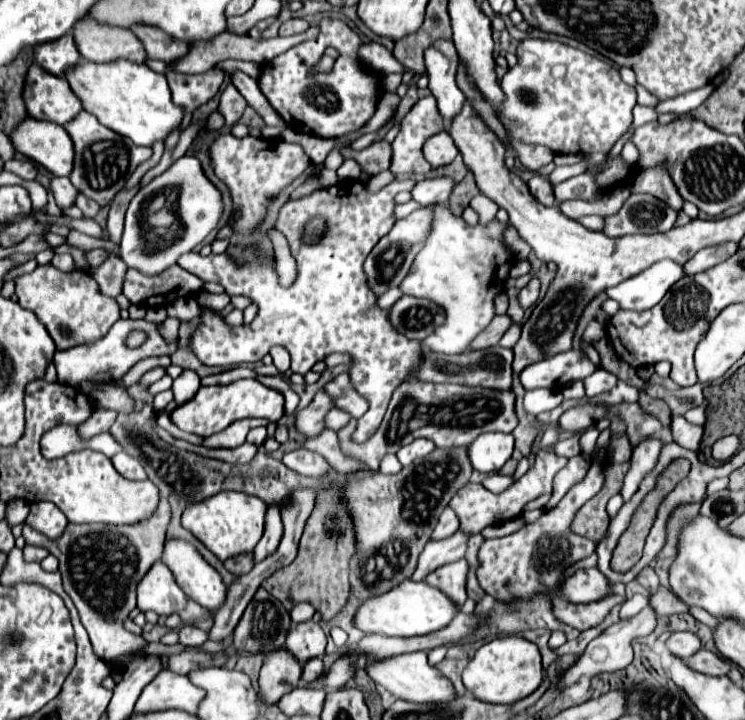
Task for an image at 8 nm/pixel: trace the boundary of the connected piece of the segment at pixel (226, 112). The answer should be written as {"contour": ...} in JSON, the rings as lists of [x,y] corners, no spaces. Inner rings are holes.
{"contour":[[[226,85],[224,93],[222,93],[222,99],[220,99],[220,113],[226,117],[226,127],[232,127],[244,113],[246,109],[246,99],[236,91],[236,87]]]}

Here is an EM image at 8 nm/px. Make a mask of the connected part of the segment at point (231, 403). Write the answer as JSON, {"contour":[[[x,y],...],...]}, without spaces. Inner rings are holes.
{"contour":[[[240,379],[230,385],[216,385],[216,387],[200,387],[198,393],[184,405],[178,405],[170,419],[186,433],[194,433],[200,437],[210,437],[214,433],[220,433],[230,423],[246,417],[264,417],[268,421],[278,423],[284,415],[284,395],[276,389],[264,387],[256,379]]]}

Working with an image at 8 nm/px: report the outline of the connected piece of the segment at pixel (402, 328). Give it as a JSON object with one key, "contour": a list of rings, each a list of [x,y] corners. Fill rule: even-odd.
{"contour":[[[404,295],[390,309],[390,321],[394,329],[408,339],[424,341],[436,327],[444,323],[444,309],[436,303],[420,297]]]}

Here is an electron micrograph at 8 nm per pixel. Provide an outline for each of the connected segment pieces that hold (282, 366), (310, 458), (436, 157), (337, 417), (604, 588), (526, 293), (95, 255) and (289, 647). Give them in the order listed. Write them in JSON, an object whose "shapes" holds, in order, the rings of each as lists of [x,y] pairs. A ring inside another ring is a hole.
{"shapes":[[[[272,347],[270,355],[272,355],[274,365],[276,365],[276,369],[280,373],[286,373],[290,369],[290,355],[288,355],[288,351],[284,347]]],[[[298,449],[298,451],[284,455],[282,463],[290,467],[292,471],[306,475],[306,477],[326,477],[332,473],[332,467],[328,465],[328,461],[322,455],[308,451],[308,449]]],[[[440,131],[424,145],[424,157],[432,167],[442,167],[452,163],[456,155],[458,155],[458,147],[454,145],[454,139],[446,131]]],[[[332,409],[326,415],[326,427],[334,429],[334,431],[338,431],[340,427],[344,427],[348,421],[350,421],[350,415],[346,411],[340,411],[340,409]]],[[[578,569],[564,581],[564,595],[572,603],[590,603],[612,593],[612,583],[600,569]]],[[[535,276],[530,279],[530,283],[520,291],[520,303],[524,309],[528,309],[535,305],[539,299],[540,281]]],[[[92,249],[92,251],[88,251],[86,253],[86,259],[88,259],[88,263],[90,263],[90,267],[94,269],[94,267],[98,267],[100,263],[104,263],[104,259],[108,259],[108,251],[106,249]]],[[[306,621],[292,625],[286,637],[286,651],[290,651],[300,665],[308,659],[324,655],[326,649],[326,635],[316,621]]]]}

